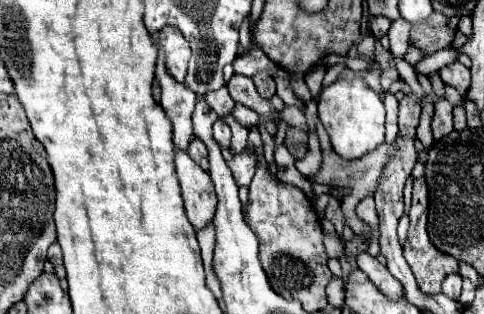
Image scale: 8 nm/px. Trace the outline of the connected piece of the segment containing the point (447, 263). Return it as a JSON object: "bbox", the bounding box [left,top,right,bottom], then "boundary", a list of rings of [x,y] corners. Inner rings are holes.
{"bbox":[403,178,457,294],"boundary":[[[425,178],[415,180],[415,184],[413,184],[413,202],[411,202],[409,218],[411,218],[411,226],[409,226],[407,240],[403,242],[403,256],[405,256],[407,264],[411,266],[419,288],[425,294],[437,294],[437,292],[441,292],[443,278],[451,272],[457,272],[457,260],[453,256],[445,256],[445,252],[437,252],[437,248],[433,248],[433,242],[429,240],[429,234],[427,234],[427,184],[425,184]]]}

